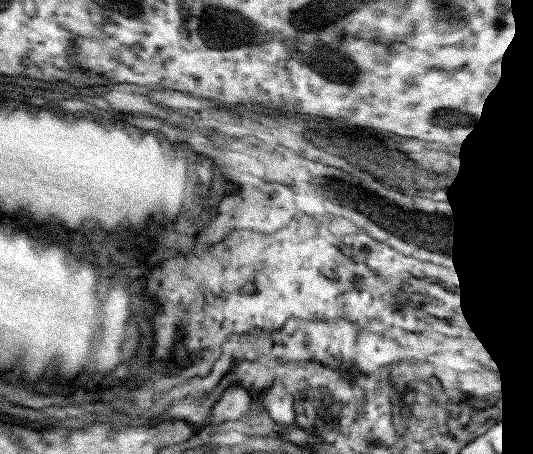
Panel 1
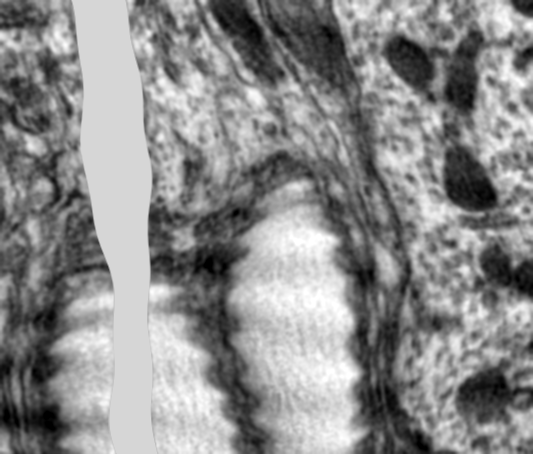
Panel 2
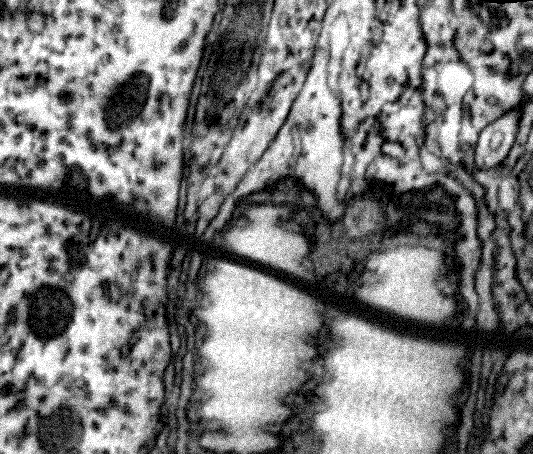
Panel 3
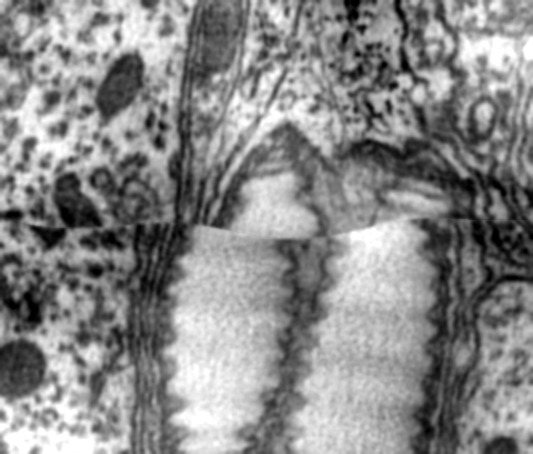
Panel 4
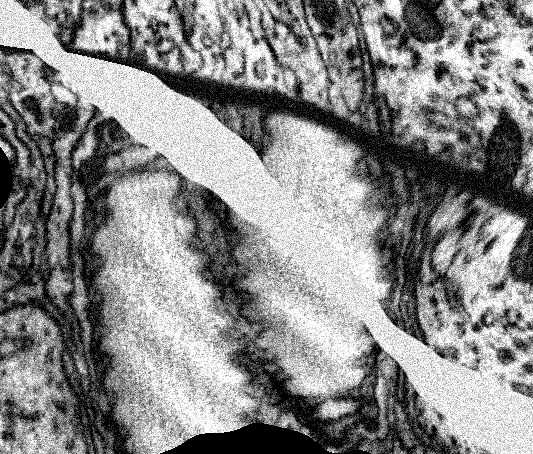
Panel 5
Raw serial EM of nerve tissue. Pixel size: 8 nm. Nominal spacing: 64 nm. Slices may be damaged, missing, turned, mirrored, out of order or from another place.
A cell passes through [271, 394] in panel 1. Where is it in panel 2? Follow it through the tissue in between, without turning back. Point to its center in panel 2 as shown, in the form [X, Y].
[27, 141]

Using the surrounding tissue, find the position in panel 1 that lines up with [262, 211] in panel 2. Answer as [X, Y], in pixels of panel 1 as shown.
[188, 205]

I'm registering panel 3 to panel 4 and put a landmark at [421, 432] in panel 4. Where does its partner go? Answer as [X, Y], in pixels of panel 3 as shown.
[453, 422]

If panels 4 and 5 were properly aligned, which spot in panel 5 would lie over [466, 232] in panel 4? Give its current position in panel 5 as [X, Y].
[67, 232]

